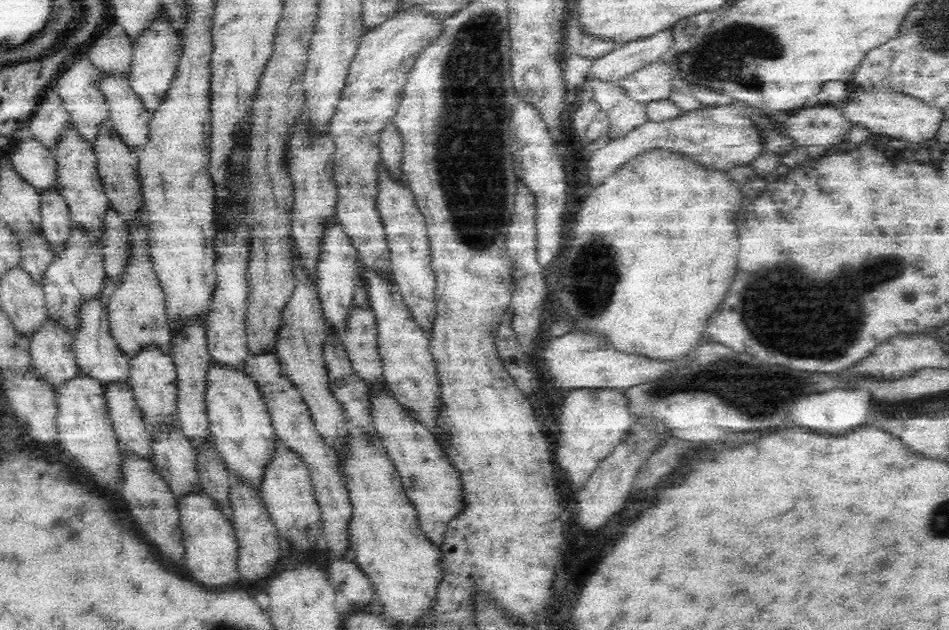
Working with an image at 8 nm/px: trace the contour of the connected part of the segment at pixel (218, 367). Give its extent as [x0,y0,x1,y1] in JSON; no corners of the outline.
[203,357,273,481]

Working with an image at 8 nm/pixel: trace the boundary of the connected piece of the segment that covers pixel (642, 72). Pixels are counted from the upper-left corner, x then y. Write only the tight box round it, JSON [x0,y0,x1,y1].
[614,61,672,102]

